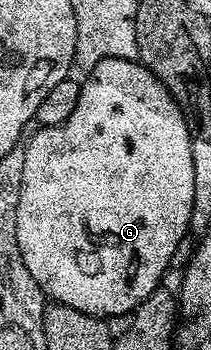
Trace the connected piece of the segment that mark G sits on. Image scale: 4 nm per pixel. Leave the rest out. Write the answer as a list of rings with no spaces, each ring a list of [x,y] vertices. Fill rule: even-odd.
[[[103,59],[85,75],[88,76],[83,76],[78,93],[78,105],[74,105],[74,113],[70,113],[70,117],[66,117],[62,125],[36,129],[32,140],[24,147],[22,185],[16,214],[16,236],[22,261],[26,269],[30,269],[30,277],[38,281],[38,285],[52,303],[70,305],[70,309],[78,309],[78,313],[112,321],[115,315],[131,316],[140,306],[141,301],[161,286],[160,278],[163,277],[164,270],[171,265],[184,235],[189,234],[191,209],[194,208],[194,153],[192,152],[194,135],[190,130],[185,108],[181,104],[181,108],[176,104],[177,96],[165,87],[164,82],[149,67],[145,67],[136,59]]]

